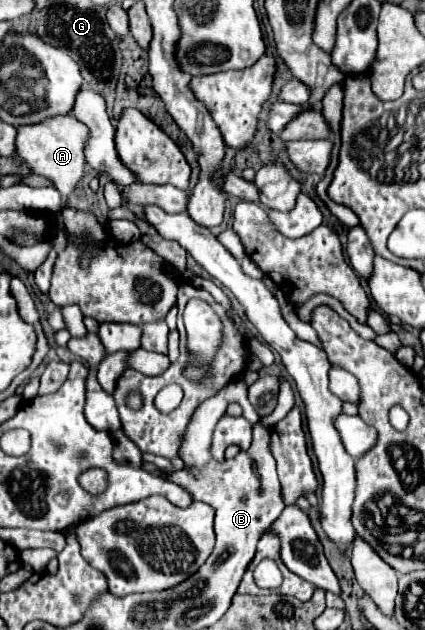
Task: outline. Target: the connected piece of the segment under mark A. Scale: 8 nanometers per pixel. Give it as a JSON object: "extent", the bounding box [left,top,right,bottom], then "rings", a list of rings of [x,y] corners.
{"extent":[16,116,88,198],"rings":[[[54,116],[34,126],[20,126],[16,136],[16,148],[22,160],[28,162],[28,166],[34,170],[34,174],[44,176],[54,182],[54,186],[60,190],[60,194],[66,198],[74,192],[76,184],[80,182],[86,166],[84,148],[88,142],[88,130],[86,126],[74,118],[74,116]]]}

